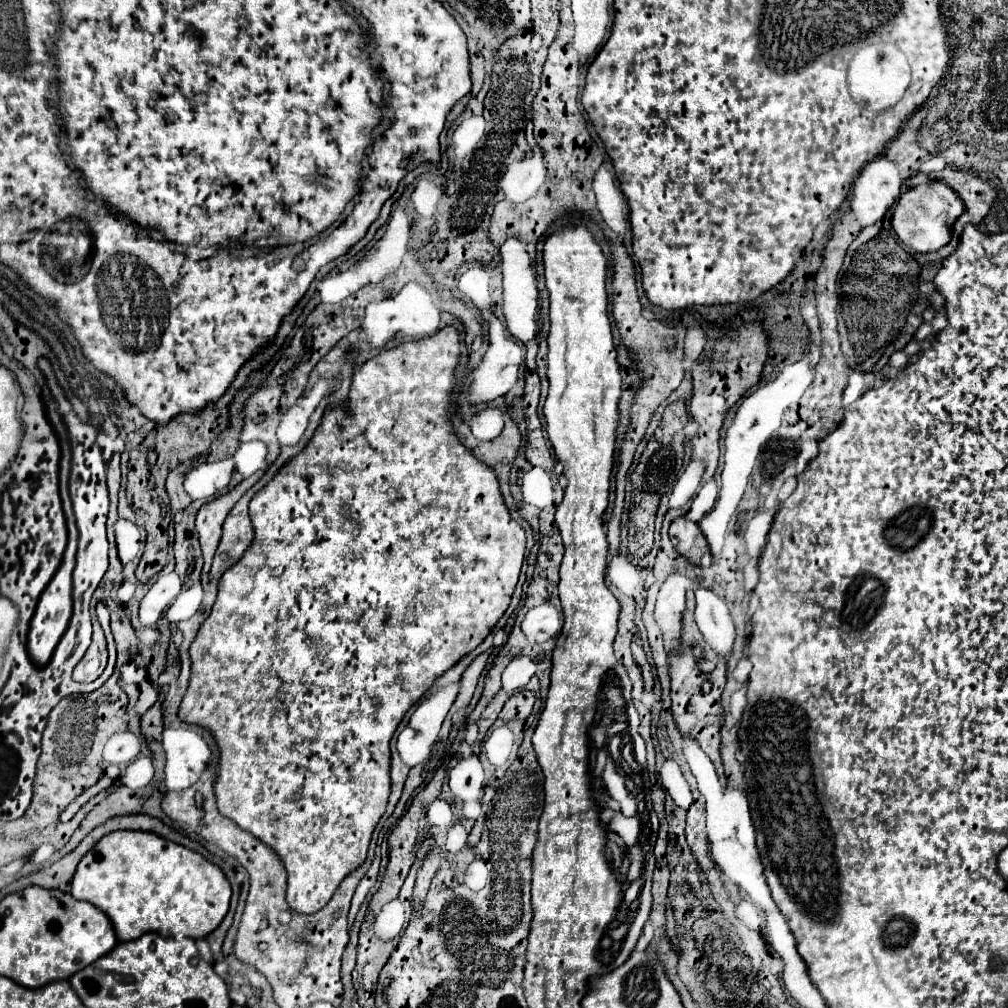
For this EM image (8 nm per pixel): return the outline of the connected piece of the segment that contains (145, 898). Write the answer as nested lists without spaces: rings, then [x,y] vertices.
[[[119,830],[103,836],[95,848],[83,856],[71,882],[71,894],[77,900],[85,900],[101,908],[113,922],[121,942],[137,940],[147,932],[157,932],[165,938],[187,936],[196,941],[211,934],[225,918],[231,900],[231,884],[219,866],[181,844],[163,840],[153,832]]]

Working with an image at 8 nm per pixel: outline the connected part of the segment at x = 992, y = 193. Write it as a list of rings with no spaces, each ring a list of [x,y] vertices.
[[[945,168],[943,172],[937,174],[937,180],[947,182],[965,204],[965,212],[961,214],[957,228],[963,228],[965,222],[979,224],[987,216],[997,196],[997,190],[991,184],[983,182],[979,176],[965,172],[965,170]]]

